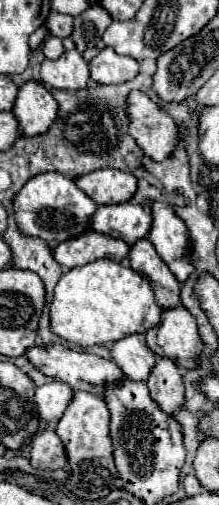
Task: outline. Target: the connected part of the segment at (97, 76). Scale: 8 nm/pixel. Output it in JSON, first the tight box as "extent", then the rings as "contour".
{"extent":[90,47,138,83],"contour":[[[106,47],[90,61],[90,77],[96,83],[126,83],[138,75],[138,61],[126,55],[118,55]]]}

